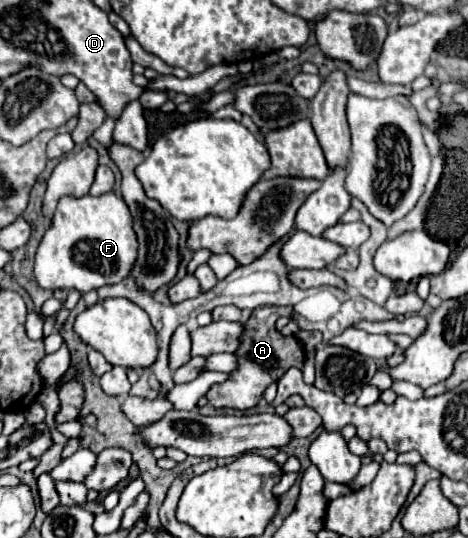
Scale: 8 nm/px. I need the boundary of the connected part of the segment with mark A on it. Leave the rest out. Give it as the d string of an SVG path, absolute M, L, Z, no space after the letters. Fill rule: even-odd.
M261 306L253 310L251 318L243 326L243 334L239 336L239 348L235 350L237 368L229 372L229 378L225 382L213 384L205 394L205 398L213 408L235 408L235 410L253 408L261 400L265 388L271 382L277 382L291 366L303 368L305 352L299 340L295 336L283 336L275 328L275 320L279 316L291 314L291 310L293 306Z

